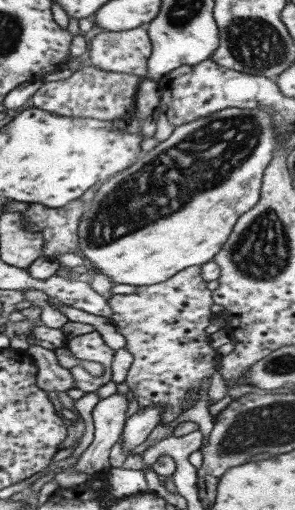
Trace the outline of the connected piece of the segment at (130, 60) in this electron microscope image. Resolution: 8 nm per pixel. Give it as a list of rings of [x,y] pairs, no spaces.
[[[141,27],[120,32],[104,30],[92,38],[86,53],[92,68],[144,78],[151,54],[150,39]]]

